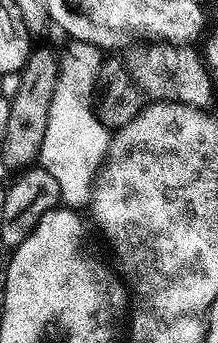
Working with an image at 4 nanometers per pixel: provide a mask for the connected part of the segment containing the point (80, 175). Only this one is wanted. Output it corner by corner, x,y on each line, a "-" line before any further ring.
72,39
67,49
61,52
59,56
59,73
57,74
57,90
53,90
53,102
49,106
49,126
45,126
45,142
41,142
41,150
39,151
38,163
45,169
49,170
49,174
53,174
53,178
57,178
57,186
59,187
59,199
66,207
75,210
80,206
78,204
86,205
91,194
91,185
95,180
95,173
98,171
100,165
103,163
104,157
107,156
107,147
111,144
112,133
108,128
95,117
95,105
93,97
95,94
95,76
99,73
99,68
102,66
105,56
100,48
93,46
89,42

